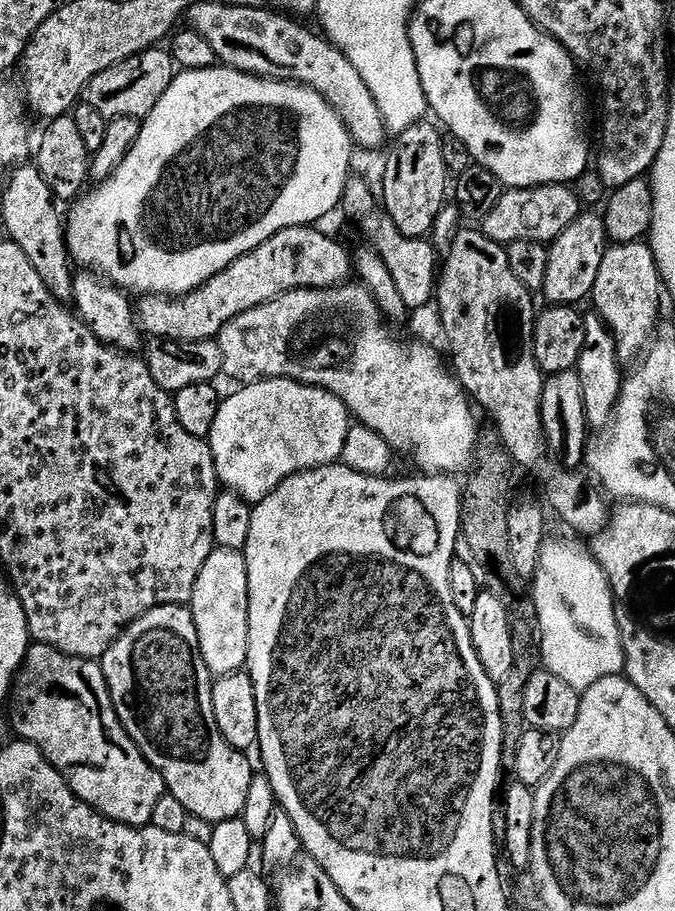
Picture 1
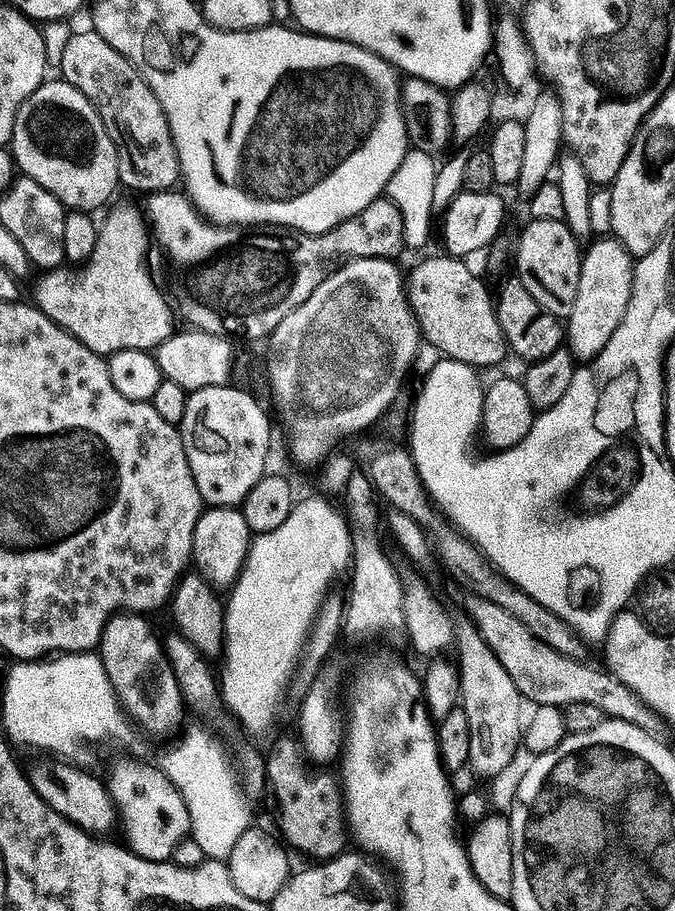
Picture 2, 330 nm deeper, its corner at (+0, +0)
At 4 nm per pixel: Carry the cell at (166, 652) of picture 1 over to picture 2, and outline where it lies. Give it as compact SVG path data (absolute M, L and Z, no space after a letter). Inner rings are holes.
M140 614L113 616L104 631L98 655L104 661L108 677L116 687L116 696L133 725L140 727L141 724L152 736L175 737L185 727L186 701L165 652L165 641L156 637L155 630L144 620L147 619Z

